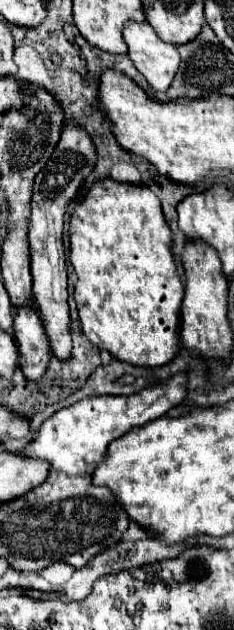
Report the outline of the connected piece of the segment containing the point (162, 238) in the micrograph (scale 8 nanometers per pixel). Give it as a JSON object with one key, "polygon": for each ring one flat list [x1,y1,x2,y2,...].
{"polygon":[[112,178,98,180,88,190,84,200,76,206,74,214,70,216,70,262,72,262,74,272,78,276,76,290,74,290,74,300,76,300,76,306,78,306,78,314,80,314,80,322,82,322,82,332,86,334,86,338,92,344,96,344,100,350,108,350,112,356,116,356,122,362,130,362,130,364,136,364,136,366,156,368,156,366,168,364,178,354,178,350,180,350,178,326,180,326,180,304,182,304,182,298,184,298,184,284,180,282,180,276,176,274,176,266,174,266,170,244,172,244,170,228,168,228,168,224,164,220,164,214,162,214,162,208,160,208,160,200,146,186,122,184,122,182,116,182]]}

